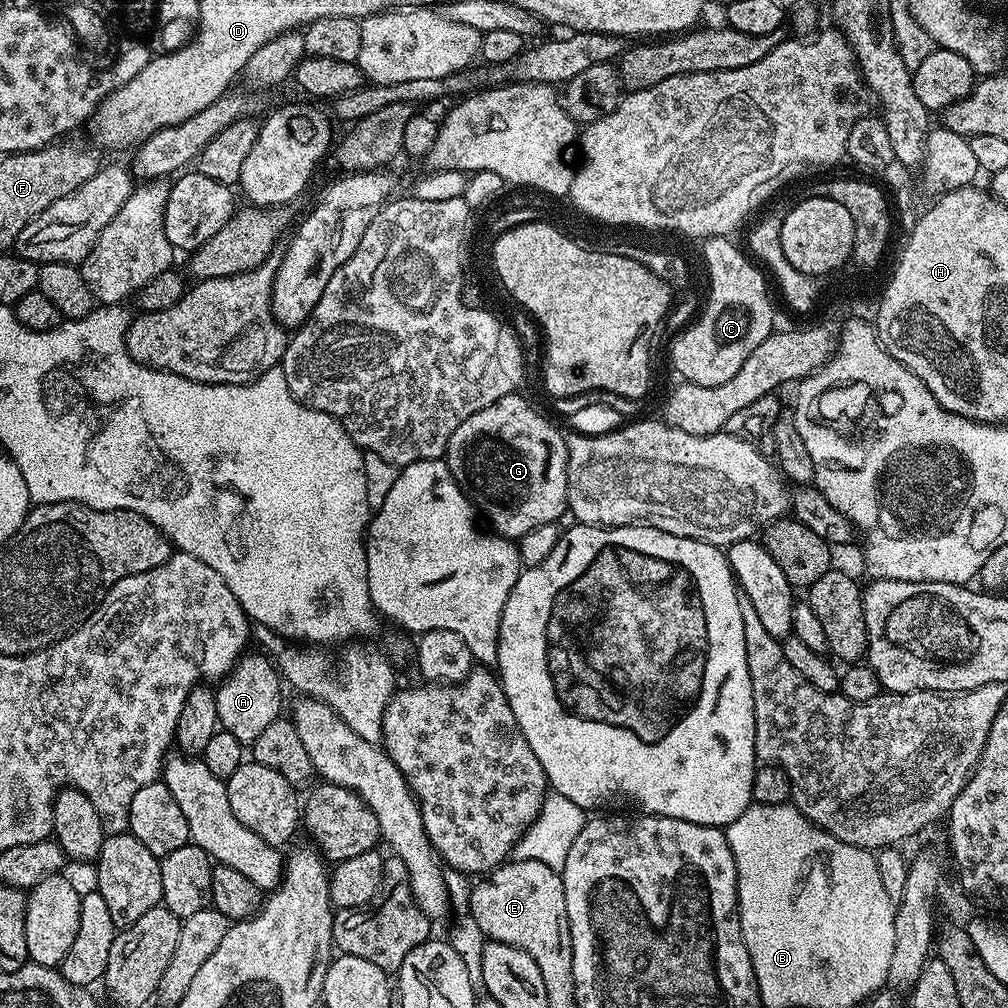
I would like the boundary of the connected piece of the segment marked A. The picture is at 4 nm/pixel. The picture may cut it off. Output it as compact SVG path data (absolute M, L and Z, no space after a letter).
M249 651L241 656L232 671L219 681L215 689L220 728L234 734L234 738L238 738L238 742L245 746L254 743L258 734L262 734L262 730L270 726L270 722L281 719L280 707L284 704L284 696L280 693L280 684L282 685L280 673L263 651L255 651Z

